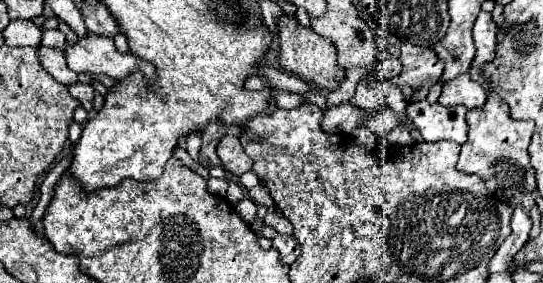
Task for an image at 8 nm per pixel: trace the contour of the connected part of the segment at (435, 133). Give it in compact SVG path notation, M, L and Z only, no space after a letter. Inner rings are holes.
M426 99L418 103L408 103L406 115L412 121L412 125L420 131L424 141L440 141L448 139L458 145L466 141L466 107L454 105L454 107L442 107L440 103L430 105Z

